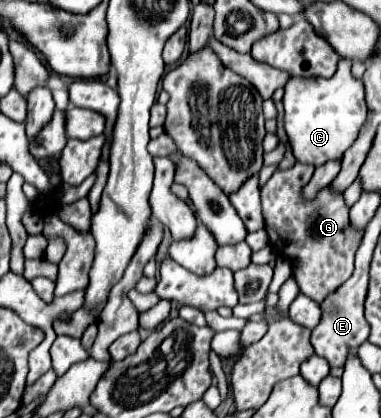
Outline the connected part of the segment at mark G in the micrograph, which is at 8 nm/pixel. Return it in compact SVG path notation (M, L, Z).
M296 162L288 170L276 170L260 192L270 244L292 262L292 276L300 292L316 302L322 302L352 274L354 252L362 242L364 230L350 224L350 206L346 206L344 196L334 196L330 186L322 188L314 200L306 200L302 196L302 188L310 182L312 174L314 166Z

